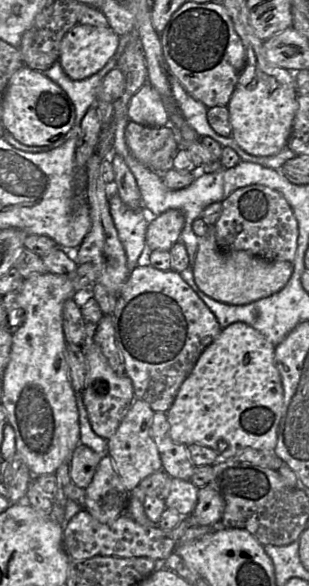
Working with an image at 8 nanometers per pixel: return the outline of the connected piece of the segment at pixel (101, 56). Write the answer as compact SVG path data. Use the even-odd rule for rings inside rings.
M78 23L61 40L58 62L69 78L83 80L97 73L115 56L119 41L120 36L110 27Z

